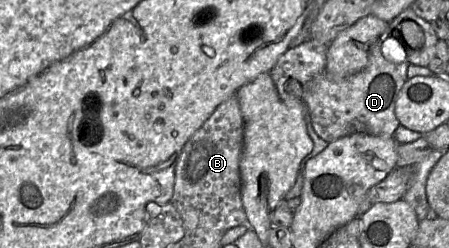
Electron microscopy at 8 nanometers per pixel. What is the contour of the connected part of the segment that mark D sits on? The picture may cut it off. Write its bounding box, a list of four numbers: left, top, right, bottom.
[302,38,410,143]

